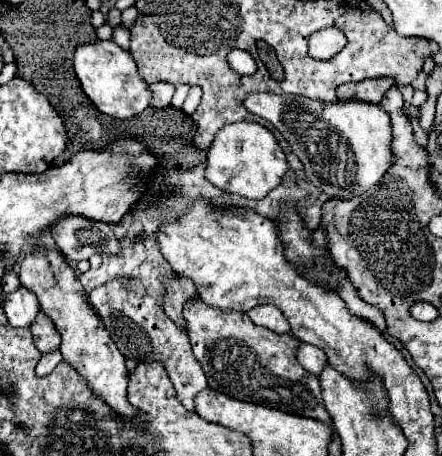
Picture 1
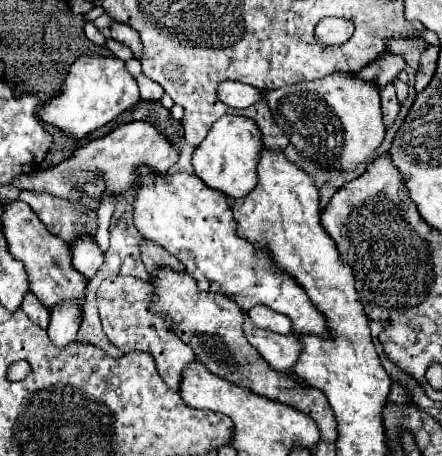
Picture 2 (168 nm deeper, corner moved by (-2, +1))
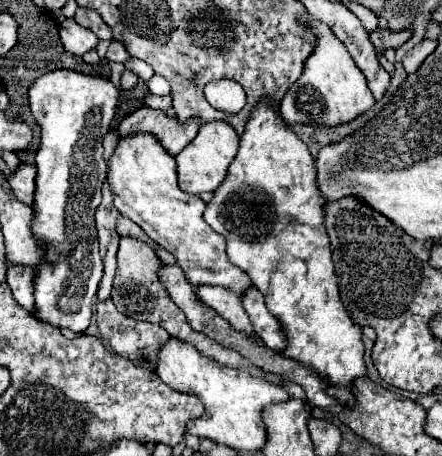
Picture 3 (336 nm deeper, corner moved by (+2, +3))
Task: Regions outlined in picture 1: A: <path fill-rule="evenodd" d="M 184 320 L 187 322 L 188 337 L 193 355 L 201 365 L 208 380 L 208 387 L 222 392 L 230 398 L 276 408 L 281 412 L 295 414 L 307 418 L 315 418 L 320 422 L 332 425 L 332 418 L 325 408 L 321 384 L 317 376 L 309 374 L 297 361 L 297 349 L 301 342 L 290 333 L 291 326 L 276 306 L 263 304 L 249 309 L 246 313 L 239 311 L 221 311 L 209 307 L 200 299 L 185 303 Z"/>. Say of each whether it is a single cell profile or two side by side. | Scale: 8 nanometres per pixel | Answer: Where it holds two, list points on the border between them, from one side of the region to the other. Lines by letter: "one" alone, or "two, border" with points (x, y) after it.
A: two, border (246, 312), (248, 317), (257, 325), (267, 327), (276, 333), (289, 333)

